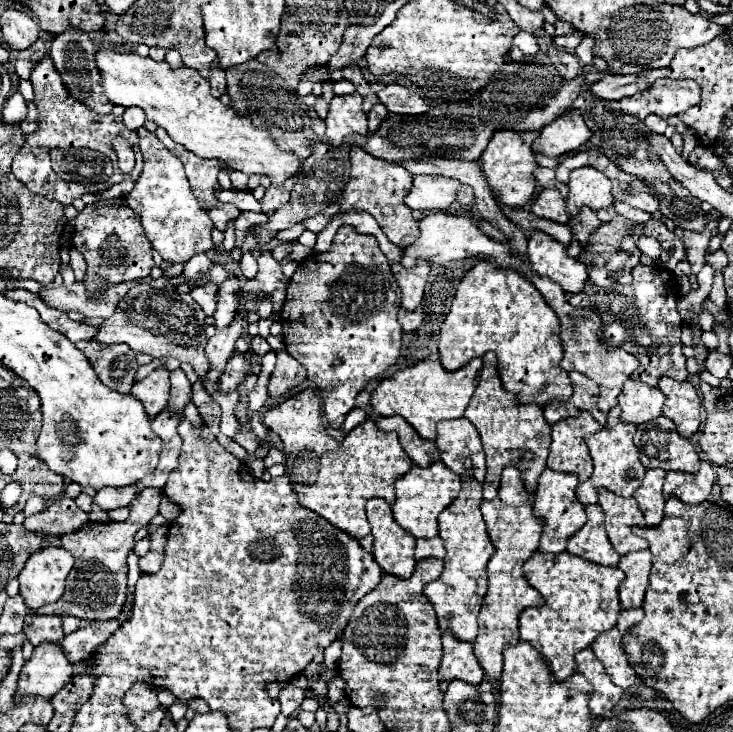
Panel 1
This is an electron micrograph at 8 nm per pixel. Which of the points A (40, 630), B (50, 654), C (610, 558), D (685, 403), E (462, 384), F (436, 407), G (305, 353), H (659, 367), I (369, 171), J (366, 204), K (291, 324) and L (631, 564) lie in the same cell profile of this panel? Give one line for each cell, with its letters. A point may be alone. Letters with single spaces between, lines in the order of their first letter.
A
B
C
D
E F
G K
H
I J
L

